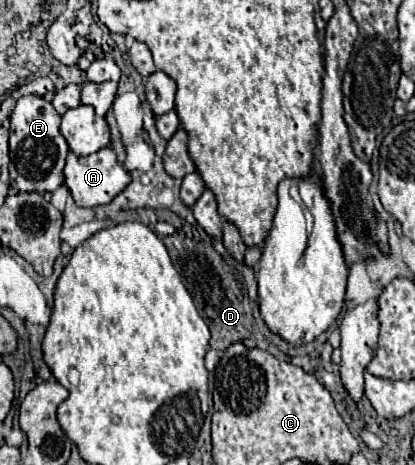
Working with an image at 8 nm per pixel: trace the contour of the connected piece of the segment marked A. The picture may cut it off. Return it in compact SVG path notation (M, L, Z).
M103 147L93 155L87 157L79 157L75 153L67 155L67 163L63 169L63 185L71 191L75 203L79 207L97 207L97 205L107 205L113 201L113 197L117 197L127 183L131 181L131 175L121 167L121 163L117 161L115 153L111 147Z

